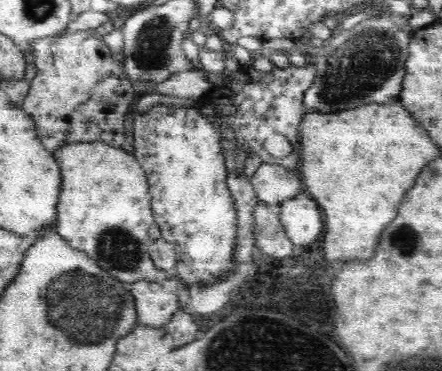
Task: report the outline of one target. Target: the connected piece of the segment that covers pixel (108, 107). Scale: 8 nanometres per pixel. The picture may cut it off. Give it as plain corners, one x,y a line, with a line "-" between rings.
85,31
62,32
56,36
35,40
32,45
37,77
31,81
31,91
25,97
22,106
24,111
31,116
42,144
51,153
63,144
85,141
103,142
125,149
127,147
127,135
123,135
125,117
115,117
115,115
127,115
137,93
131,87
132,83
124,70
122,58
114,55
107,44
103,43
101,37
93,37
90,31
87,33

